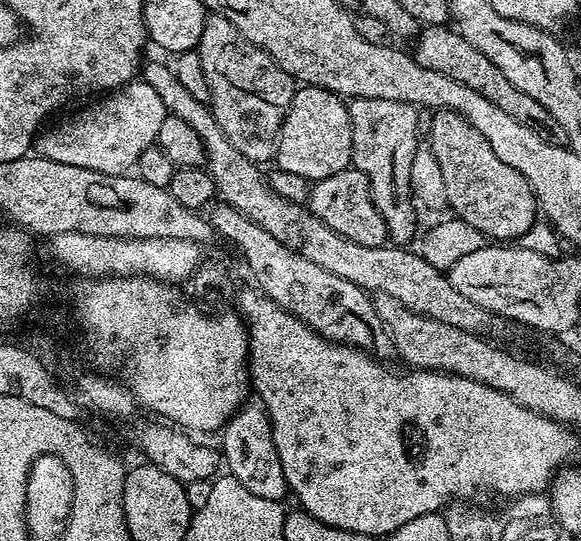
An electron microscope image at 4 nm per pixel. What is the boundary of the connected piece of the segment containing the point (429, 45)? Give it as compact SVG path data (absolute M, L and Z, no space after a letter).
M448 24L426 25L418 32L415 44L417 46L412 46L411 49L413 58L423 67L431 67L431 71L451 75L451 79L473 88L474 91L479 91L479 95L491 99L491 103L495 103L495 107L507 111L507 115L511 115L511 119L516 119L526 127L531 127L531 131L543 135L543 139L558 143L565 141L563 127L559 127L559 123L555 123L555 119L551 119L551 115L547 115L544 107L535 103L535 99L531 99L531 95L523 95L523 91L519 91L519 87L514 87L505 78L503 71L499 71L499 67L495 67L495 63L491 63L491 59L487 59L487 55L483 55L483 51L471 47L471 43L467 43L467 39L463 39L463 35L459 35L456 29Z

